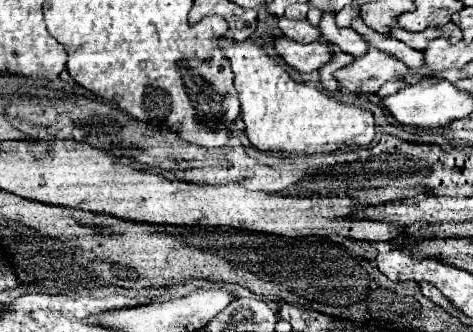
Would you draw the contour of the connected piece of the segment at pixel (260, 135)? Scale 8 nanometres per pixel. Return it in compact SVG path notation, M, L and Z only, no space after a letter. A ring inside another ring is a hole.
M268 34L246 38L242 42L220 38L220 48L232 64L234 84L242 104L242 120L252 146L260 150L320 154L342 146L364 146L374 140L374 114L350 102L338 100L316 88L312 82L296 82L292 76L266 54Z

